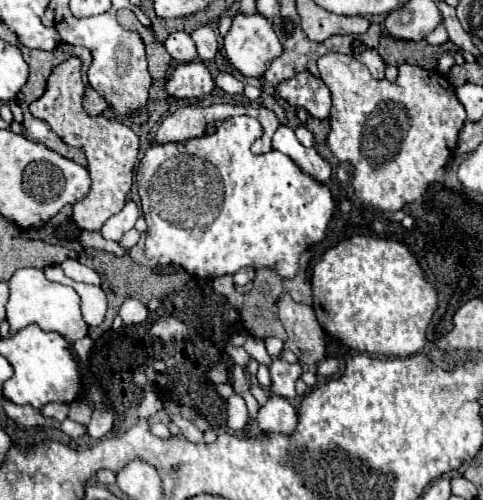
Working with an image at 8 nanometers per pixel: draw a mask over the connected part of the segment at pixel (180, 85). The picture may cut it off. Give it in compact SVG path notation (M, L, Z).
M199 59L175 65L171 77L165 81L165 91L175 99L199 99L211 93L213 87L215 81L207 65Z

